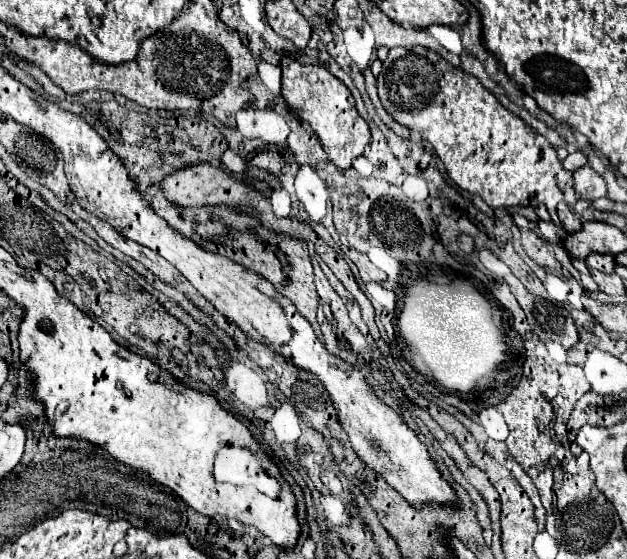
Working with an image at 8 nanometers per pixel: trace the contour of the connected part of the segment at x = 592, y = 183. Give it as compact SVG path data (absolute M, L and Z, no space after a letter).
M581 166L579 170L573 172L573 180L575 180L575 190L579 190L579 196L593 202L601 196L607 194L607 188L605 188L605 180L589 166Z

